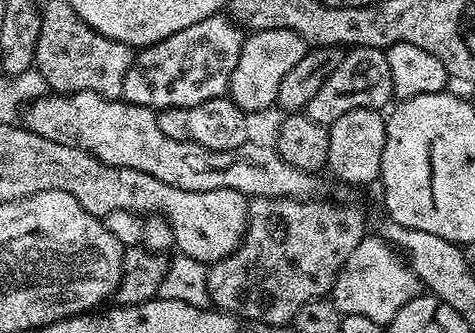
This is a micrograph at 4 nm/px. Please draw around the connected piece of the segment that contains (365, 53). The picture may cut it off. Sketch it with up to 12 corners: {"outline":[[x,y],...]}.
{"outline":[[355,47],[305,112],[329,127],[392,104],[386,52]]}

